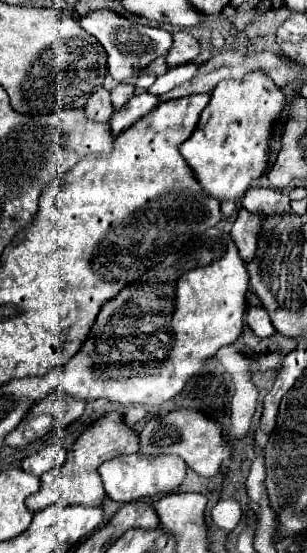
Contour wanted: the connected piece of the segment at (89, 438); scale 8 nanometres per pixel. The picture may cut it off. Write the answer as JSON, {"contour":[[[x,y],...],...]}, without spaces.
{"contour":[[[119,412],[105,414],[77,438],[73,448],[67,452],[67,462],[63,466],[57,466],[41,476],[41,488],[37,494],[31,494],[27,498],[27,508],[35,514],[59,502],[61,498],[67,502],[67,506],[101,506],[105,490],[101,484],[99,466],[111,458],[123,454],[135,454],[137,450],[139,450],[139,438],[129,426],[125,426],[123,416]]]}

